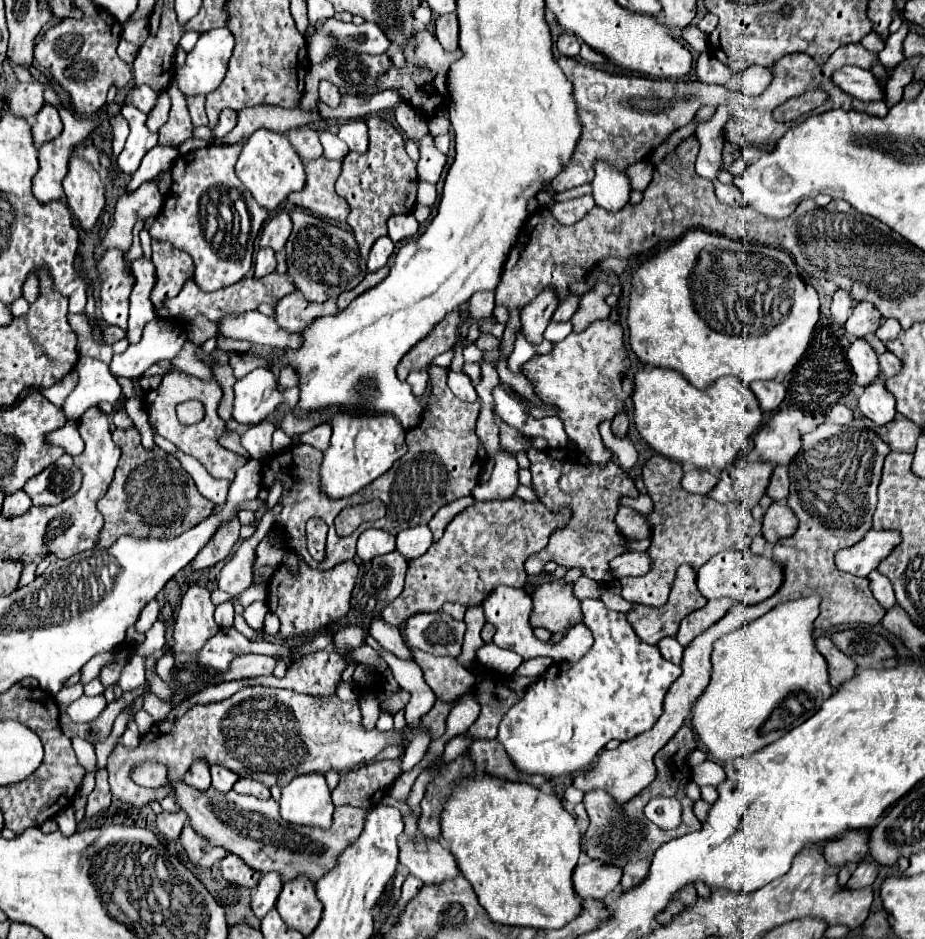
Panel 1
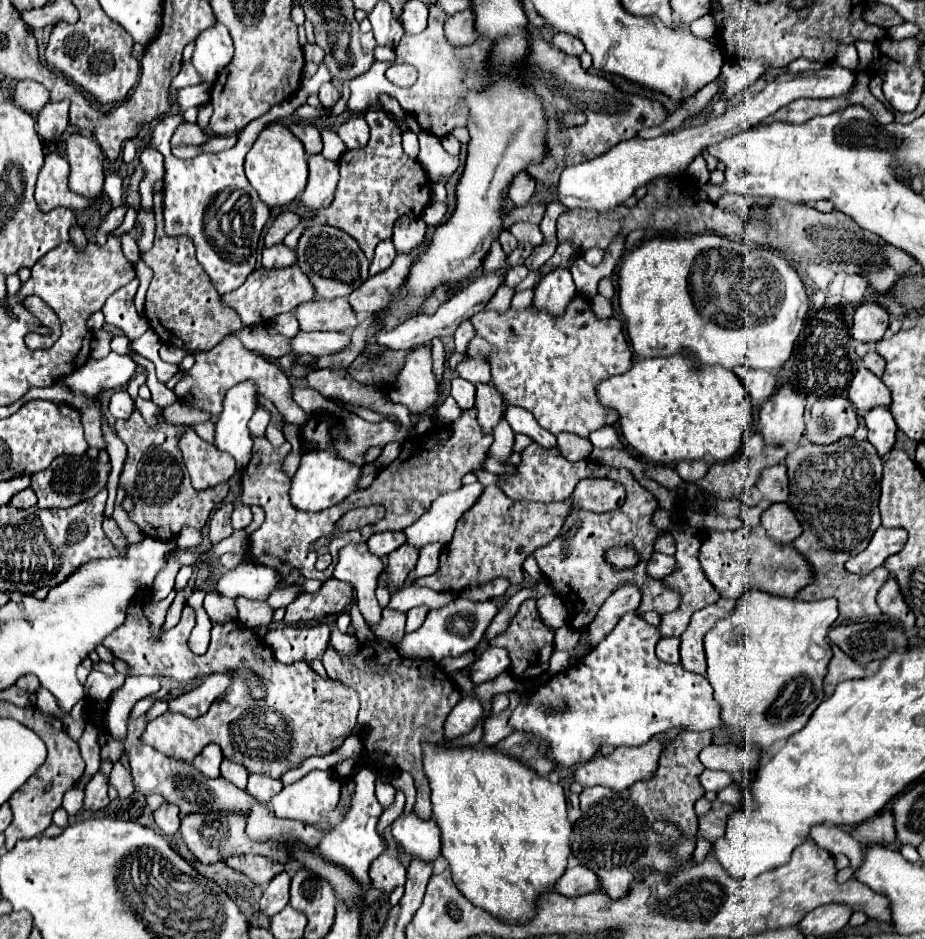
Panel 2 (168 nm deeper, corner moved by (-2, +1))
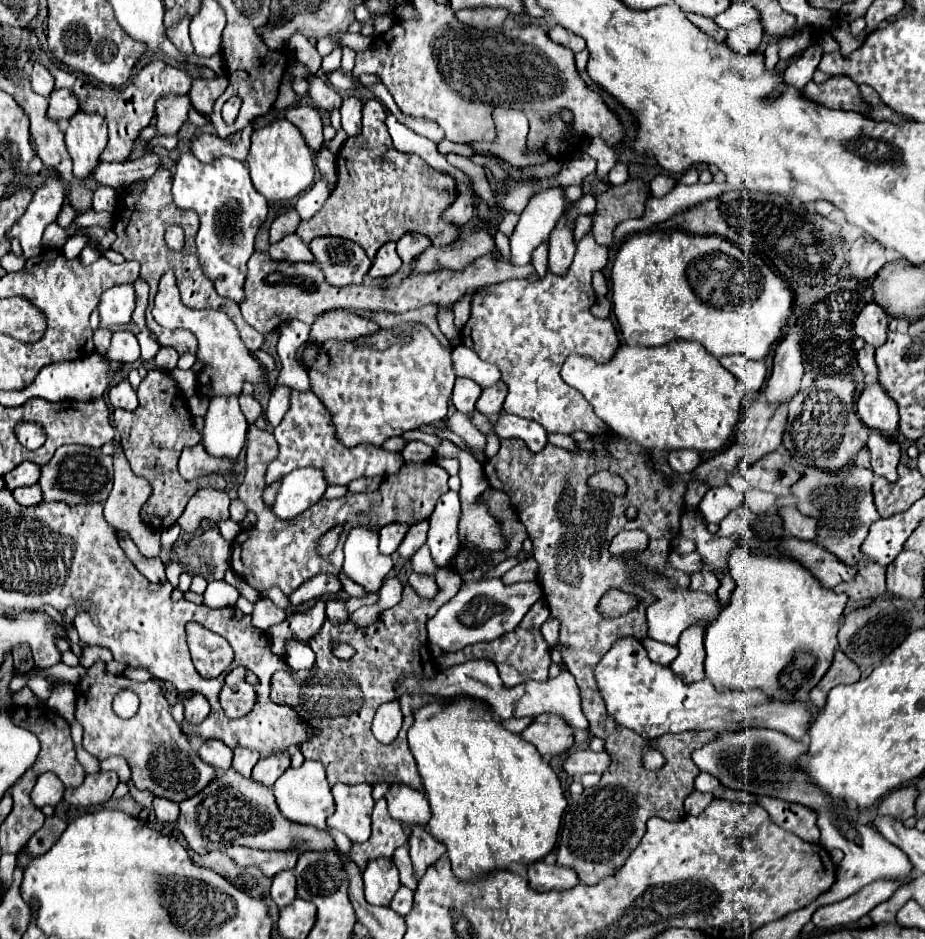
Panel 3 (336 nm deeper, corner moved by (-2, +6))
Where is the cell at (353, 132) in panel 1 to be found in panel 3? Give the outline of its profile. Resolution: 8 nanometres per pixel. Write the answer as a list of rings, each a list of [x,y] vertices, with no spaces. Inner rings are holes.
[[[344,97],[340,113],[342,113],[342,129],[346,131],[346,135],[350,137],[358,135],[362,119],[362,101],[356,97]]]

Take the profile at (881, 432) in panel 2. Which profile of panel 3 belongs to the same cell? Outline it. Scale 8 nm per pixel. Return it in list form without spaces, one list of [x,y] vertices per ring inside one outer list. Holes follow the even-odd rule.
[[[870,431],[870,439],[866,447],[872,457],[872,471],[874,475],[884,477],[888,483],[896,483],[896,467],[900,461],[900,445],[896,441],[884,439],[878,431]]]

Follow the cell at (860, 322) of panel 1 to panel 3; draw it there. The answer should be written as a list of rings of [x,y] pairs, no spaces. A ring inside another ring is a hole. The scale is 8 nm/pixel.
[[[876,303],[866,305],[856,319],[856,335],[862,337],[868,345],[880,347],[886,341],[886,331],[888,331],[886,311]]]

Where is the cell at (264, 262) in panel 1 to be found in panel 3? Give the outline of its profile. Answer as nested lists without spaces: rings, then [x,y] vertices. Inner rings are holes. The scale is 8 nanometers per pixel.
[[[288,235],[282,241],[272,243],[268,253],[274,261],[290,261],[290,263],[296,263],[296,261],[312,263],[314,261],[308,245],[304,241],[300,241],[300,237],[296,237],[296,235]]]

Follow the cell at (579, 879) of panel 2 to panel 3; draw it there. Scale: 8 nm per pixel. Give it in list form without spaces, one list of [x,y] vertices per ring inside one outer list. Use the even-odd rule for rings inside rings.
[[[536,861],[528,867],[528,885],[538,891],[562,891],[578,885],[578,875],[568,867]]]

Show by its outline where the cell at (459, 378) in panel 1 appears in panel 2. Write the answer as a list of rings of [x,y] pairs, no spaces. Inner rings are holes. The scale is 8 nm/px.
[[[456,376],[452,380],[452,392],[450,394],[452,394],[452,398],[458,402],[458,406],[462,410],[474,406],[474,384],[472,382]]]

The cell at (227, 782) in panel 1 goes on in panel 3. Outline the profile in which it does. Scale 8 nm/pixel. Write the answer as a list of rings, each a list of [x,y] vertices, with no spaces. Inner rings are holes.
[[[236,747],[236,749],[234,749],[232,767],[234,767],[238,773],[242,773],[244,777],[250,777],[252,767],[258,763],[258,759],[260,759],[260,753],[250,751],[250,749],[244,749],[244,747]]]

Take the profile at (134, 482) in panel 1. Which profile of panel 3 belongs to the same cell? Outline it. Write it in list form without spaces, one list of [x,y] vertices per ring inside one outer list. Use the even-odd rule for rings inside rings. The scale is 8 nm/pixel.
[[[152,369],[148,371],[146,379],[142,379],[138,387],[138,399],[140,405],[134,411],[116,409],[112,419],[114,427],[120,433],[120,443],[124,449],[126,459],[130,461],[130,467],[136,475],[148,477],[152,485],[152,495],[142,507],[142,521],[154,529],[164,531],[176,523],[176,519],[184,513],[184,507],[188,499],[200,489],[200,487],[214,487],[224,489],[224,477],[218,473],[208,475],[208,479],[196,479],[196,481],[184,481],[178,473],[178,457],[184,447],[198,445],[202,441],[200,433],[194,429],[192,413],[186,405],[186,397],[174,383],[170,371]]]

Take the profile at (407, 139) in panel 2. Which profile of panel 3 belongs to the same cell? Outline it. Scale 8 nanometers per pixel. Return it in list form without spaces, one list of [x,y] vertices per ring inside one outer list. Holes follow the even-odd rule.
[[[388,113],[386,117],[386,127],[388,127],[394,148],[400,149],[400,151],[406,151],[406,153],[416,153],[416,155],[420,155],[420,157],[424,157],[424,161],[426,161],[430,167],[434,167],[434,169],[438,169],[438,171],[442,171],[442,173],[448,173],[448,175],[452,175],[454,179],[458,179],[460,183],[472,187],[472,179],[470,179],[466,173],[462,173],[460,169],[452,167],[452,165],[436,151],[436,143],[434,143],[434,141],[430,141],[430,139],[426,139],[426,137],[414,133],[412,129],[408,129],[408,127],[400,123],[392,113]]]

